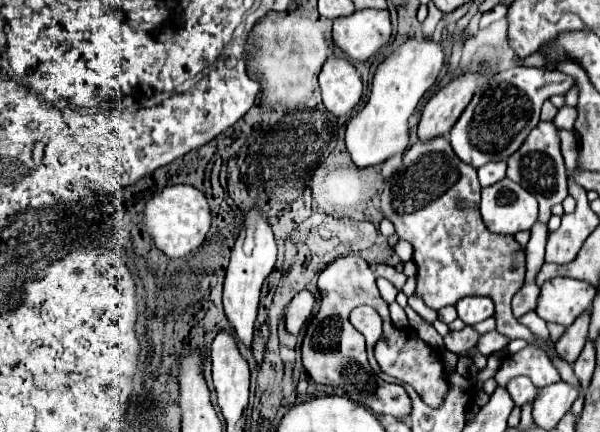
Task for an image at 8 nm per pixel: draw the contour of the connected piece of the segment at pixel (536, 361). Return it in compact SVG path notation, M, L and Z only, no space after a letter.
M527 344L521 352L507 356L501 362L501 366L495 374L495 380L499 386L505 386L515 376L531 378L531 382L537 388L545 388L545 386L561 380L557 368L553 366L551 358L547 356L547 352L543 352L543 348L539 348L535 344Z

